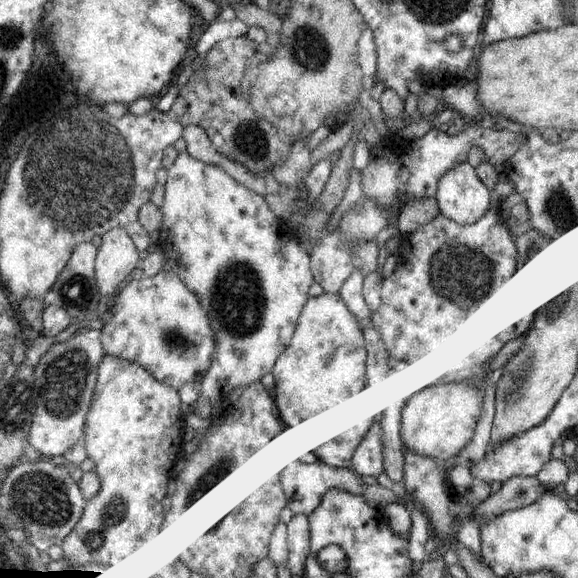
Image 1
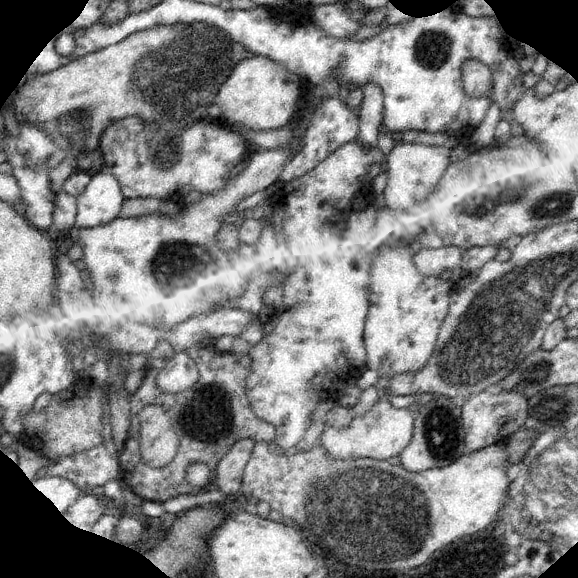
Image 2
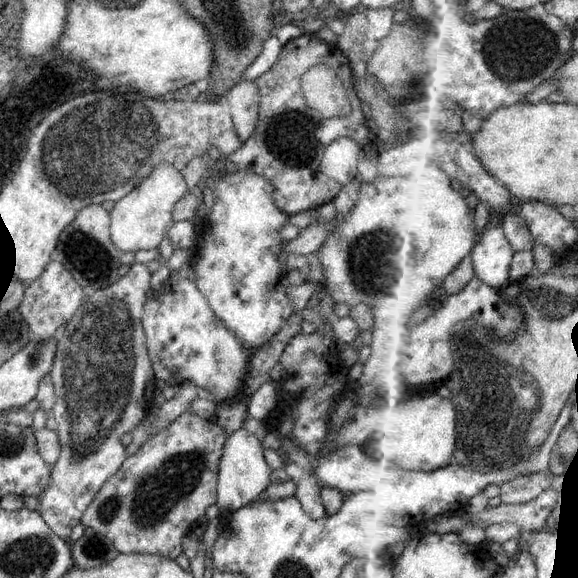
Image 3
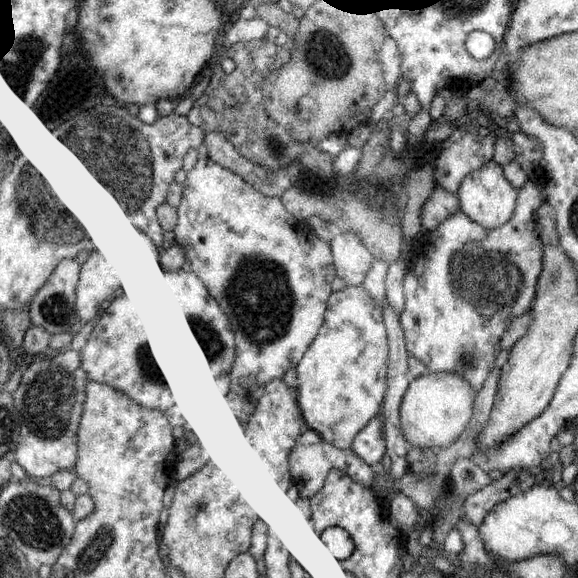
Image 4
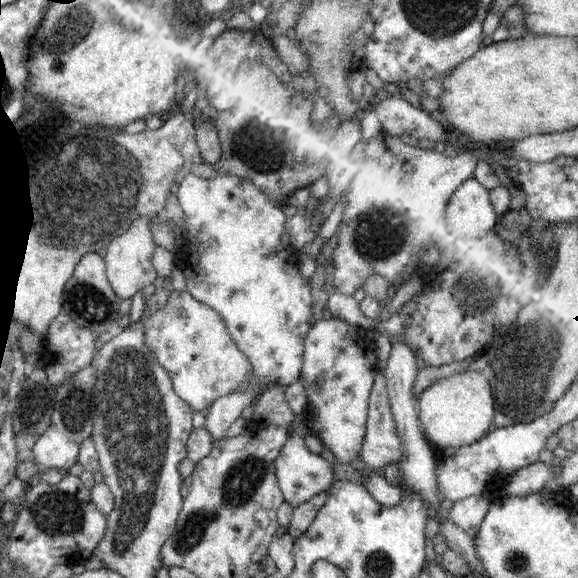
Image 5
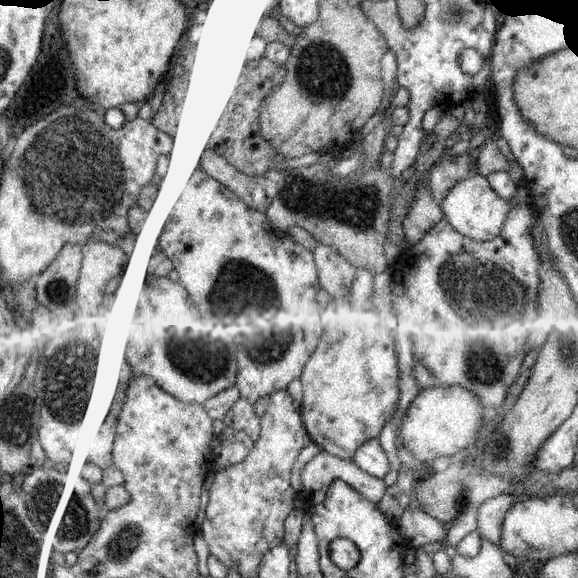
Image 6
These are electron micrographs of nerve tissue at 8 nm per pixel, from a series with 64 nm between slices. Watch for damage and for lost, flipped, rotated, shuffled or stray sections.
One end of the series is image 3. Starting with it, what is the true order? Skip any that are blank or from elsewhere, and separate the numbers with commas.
3, 2, 5, 1, 4, 6

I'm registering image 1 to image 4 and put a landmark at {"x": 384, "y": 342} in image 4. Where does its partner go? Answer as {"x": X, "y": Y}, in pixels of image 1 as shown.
{"x": 363, "y": 343}

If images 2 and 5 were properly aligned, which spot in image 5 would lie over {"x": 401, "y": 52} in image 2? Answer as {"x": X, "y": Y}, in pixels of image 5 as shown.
{"x": 396, "y": 542}

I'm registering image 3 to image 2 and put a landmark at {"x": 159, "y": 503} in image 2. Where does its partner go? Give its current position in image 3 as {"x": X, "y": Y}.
{"x": 286, "y": 41}

